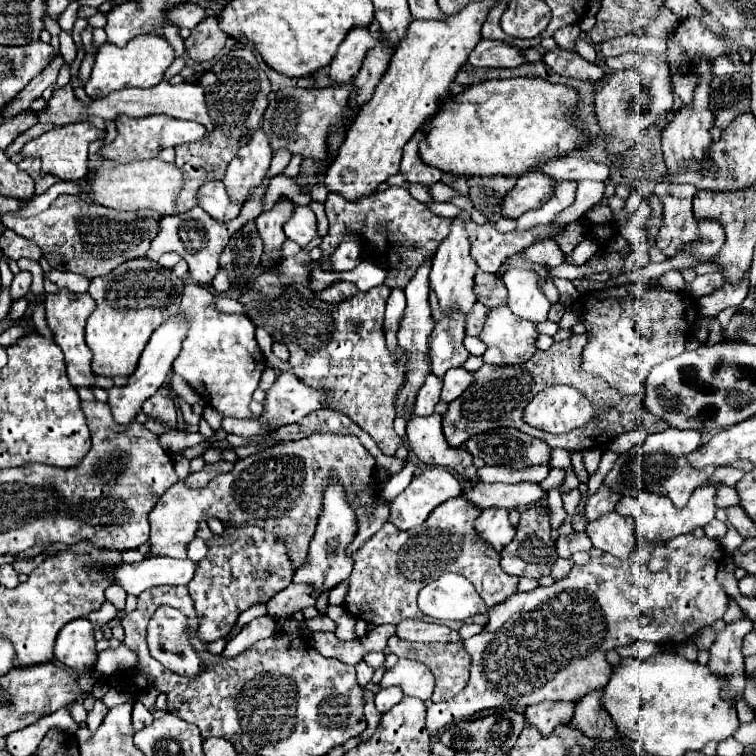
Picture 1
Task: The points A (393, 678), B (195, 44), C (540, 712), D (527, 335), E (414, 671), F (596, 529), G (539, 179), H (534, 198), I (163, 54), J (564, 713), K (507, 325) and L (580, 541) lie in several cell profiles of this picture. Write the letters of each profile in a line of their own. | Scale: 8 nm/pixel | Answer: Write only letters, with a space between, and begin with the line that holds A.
A E
B
C J
D K
F
G H
I
L

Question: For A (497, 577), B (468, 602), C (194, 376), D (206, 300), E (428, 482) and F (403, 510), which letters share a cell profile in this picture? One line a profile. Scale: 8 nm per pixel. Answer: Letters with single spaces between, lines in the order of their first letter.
A
B
C D
E F

